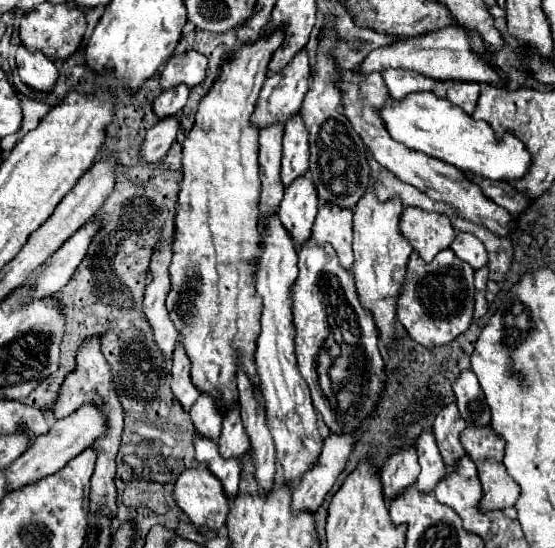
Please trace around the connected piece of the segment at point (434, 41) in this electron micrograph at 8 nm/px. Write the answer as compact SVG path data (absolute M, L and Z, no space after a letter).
M461 25L445 27L437 33L423 35L423 37L411 37L405 41L397 41L393 45L375 49L367 55L367 59L361 63L363 73L381 71L381 69L409 69L417 71L425 77L437 79L437 81L477 81L477 83L501 83L497 71L489 67L487 61L481 61L479 55L475 55L469 49L469 35Z

